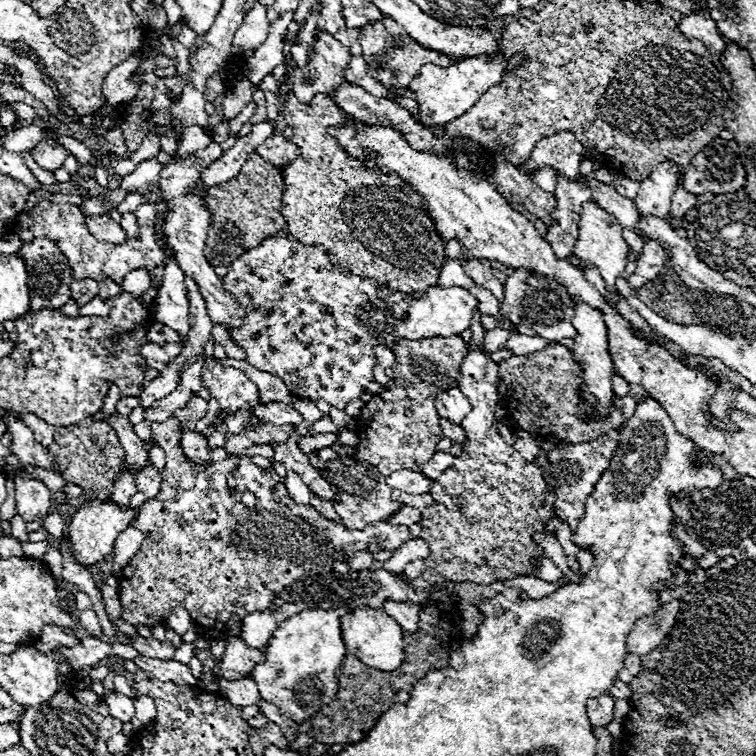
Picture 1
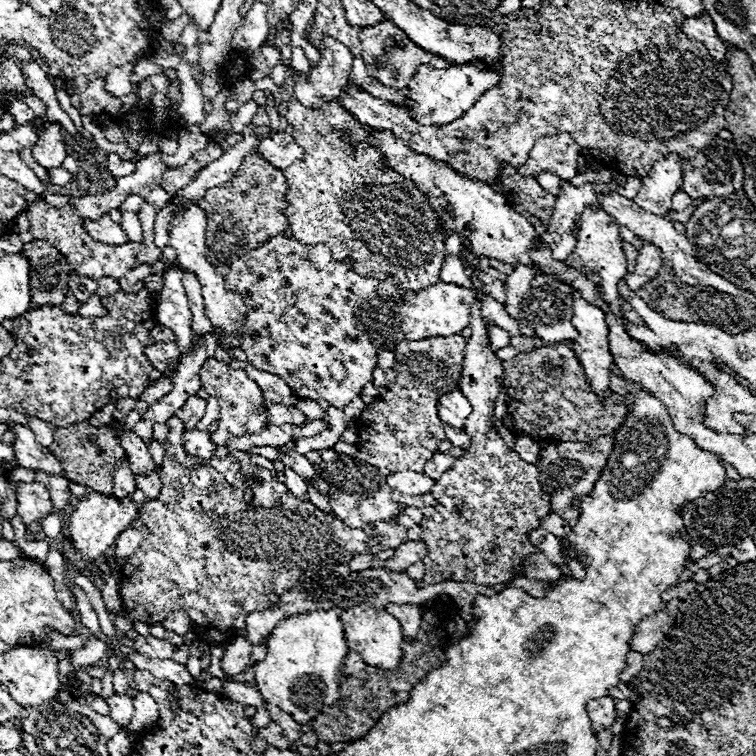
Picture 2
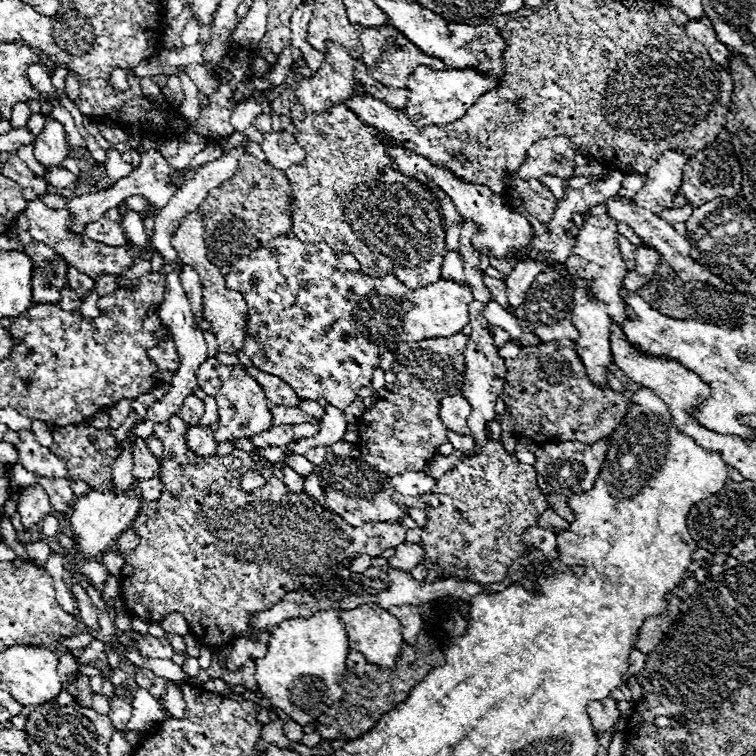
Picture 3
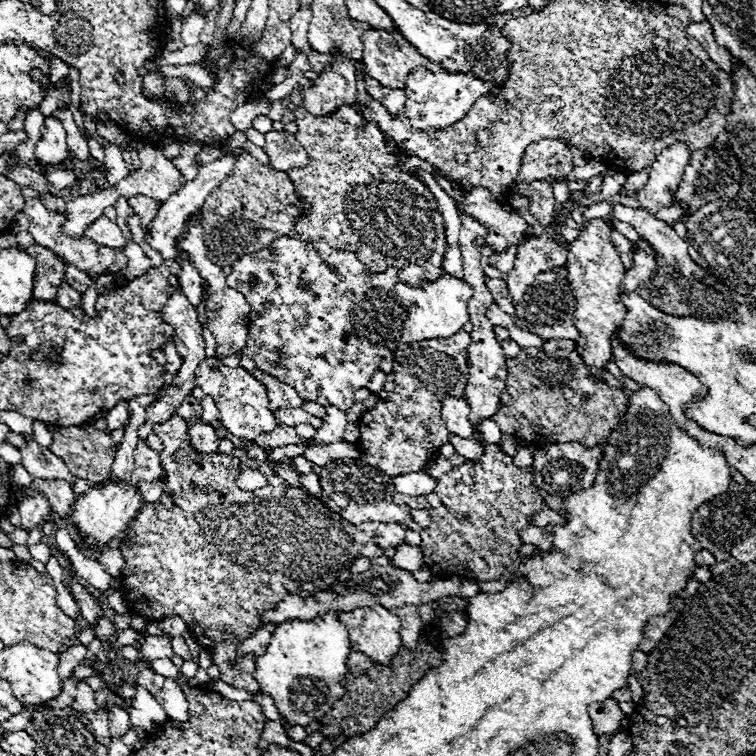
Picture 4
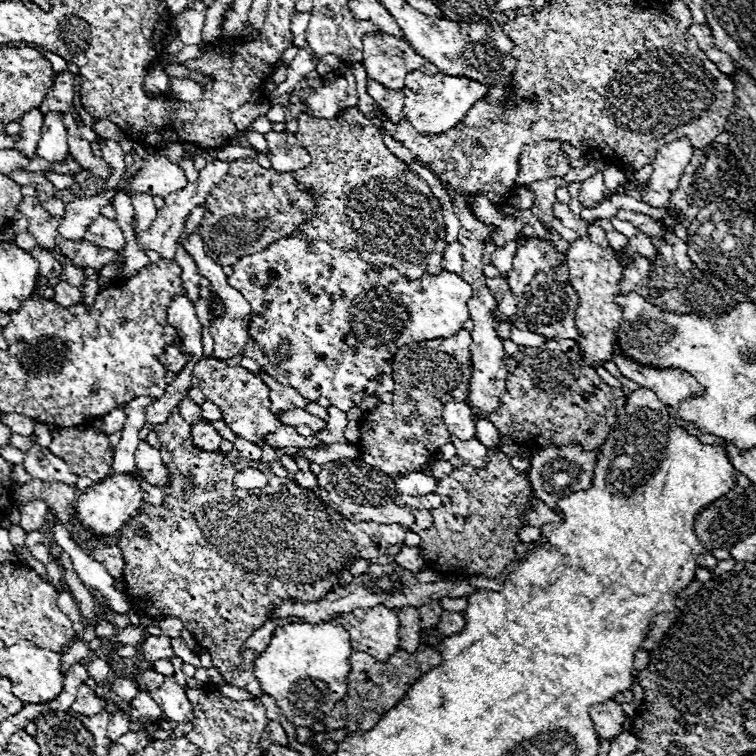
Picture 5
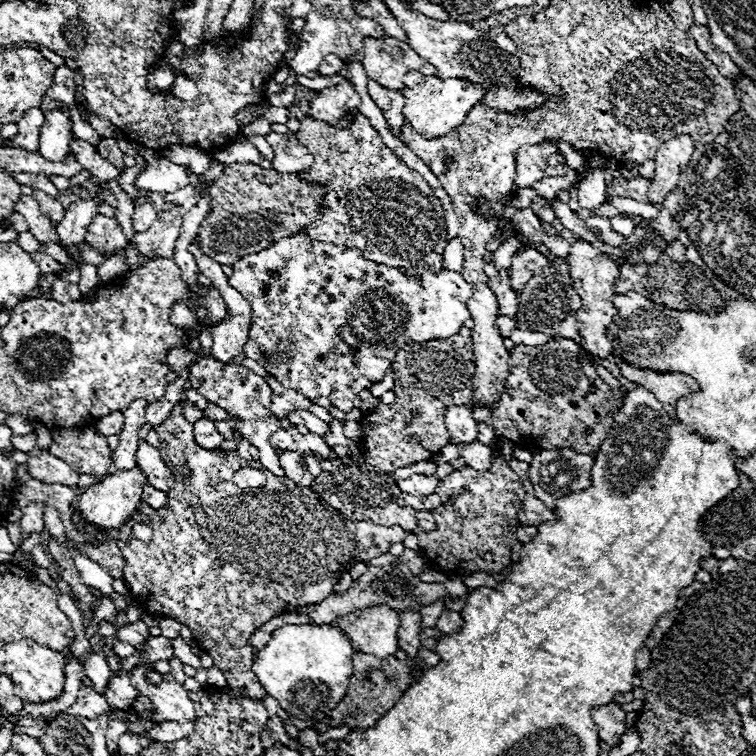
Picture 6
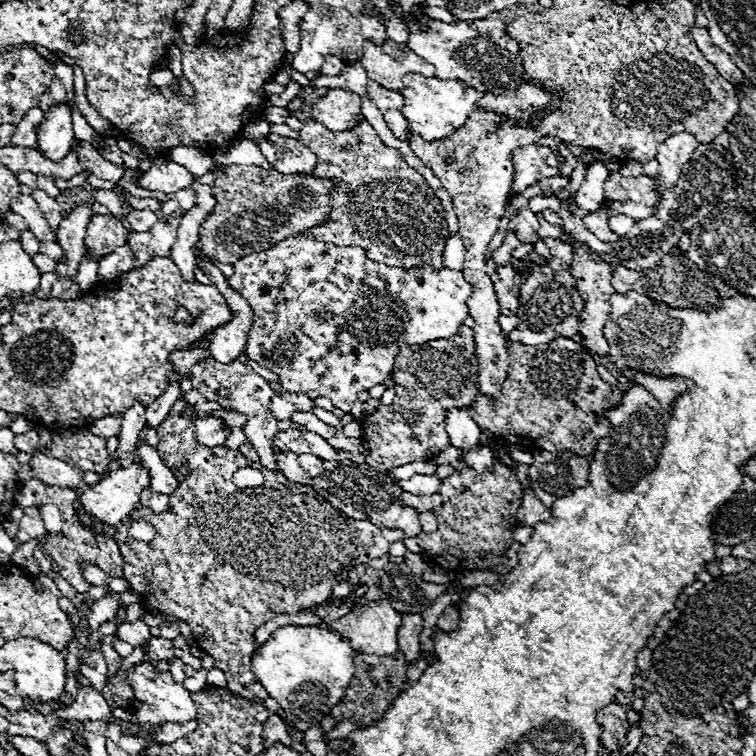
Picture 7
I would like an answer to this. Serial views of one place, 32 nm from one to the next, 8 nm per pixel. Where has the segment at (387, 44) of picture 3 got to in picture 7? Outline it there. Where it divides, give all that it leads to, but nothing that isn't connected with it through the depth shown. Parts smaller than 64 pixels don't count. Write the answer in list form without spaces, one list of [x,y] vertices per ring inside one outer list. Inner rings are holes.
[[[366,40],[364,56],[360,60],[370,80],[378,82],[388,90],[400,92],[404,88],[402,78],[408,72],[418,72],[422,76],[434,76],[434,66],[416,56],[406,44],[386,40],[382,46]]]

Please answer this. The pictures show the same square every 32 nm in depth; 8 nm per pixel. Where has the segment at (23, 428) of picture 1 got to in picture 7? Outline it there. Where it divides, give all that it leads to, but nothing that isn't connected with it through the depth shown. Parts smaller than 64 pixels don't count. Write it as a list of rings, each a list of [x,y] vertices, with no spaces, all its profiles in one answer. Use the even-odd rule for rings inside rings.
[[[34,450],[30,458],[30,468],[34,478],[42,480],[44,484],[50,486],[62,486],[62,488],[80,488],[82,486],[82,476],[84,472],[70,468],[66,462],[56,460],[48,452]]]

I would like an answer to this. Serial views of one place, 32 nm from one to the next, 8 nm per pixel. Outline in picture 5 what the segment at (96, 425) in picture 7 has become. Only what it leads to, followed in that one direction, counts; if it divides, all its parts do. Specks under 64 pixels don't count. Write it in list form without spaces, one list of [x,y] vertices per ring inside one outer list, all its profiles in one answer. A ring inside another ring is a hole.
[[[118,406],[118,408],[114,408],[112,412],[108,412],[104,416],[104,428],[102,430],[106,434],[112,434],[116,430],[122,430],[124,422],[126,422],[126,408],[124,406]]]

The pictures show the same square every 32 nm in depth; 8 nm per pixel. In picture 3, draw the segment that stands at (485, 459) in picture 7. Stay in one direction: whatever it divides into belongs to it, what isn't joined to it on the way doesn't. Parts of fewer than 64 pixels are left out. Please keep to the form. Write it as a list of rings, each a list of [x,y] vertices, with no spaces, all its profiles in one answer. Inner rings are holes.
[[[448,430],[448,442],[450,442],[456,450],[460,450],[460,452],[464,452],[464,454],[470,454],[470,452],[474,450],[472,436],[462,436],[462,434],[456,434],[456,432]]]

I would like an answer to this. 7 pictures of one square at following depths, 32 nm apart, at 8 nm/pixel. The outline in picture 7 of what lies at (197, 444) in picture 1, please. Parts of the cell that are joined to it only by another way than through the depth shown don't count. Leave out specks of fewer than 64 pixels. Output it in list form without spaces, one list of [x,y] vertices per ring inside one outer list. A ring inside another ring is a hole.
[[[204,416],[200,420],[196,420],[196,440],[198,444],[206,446],[206,448],[214,448],[214,446],[222,446],[226,442],[226,432],[220,428],[222,420],[212,418],[212,416]]]

